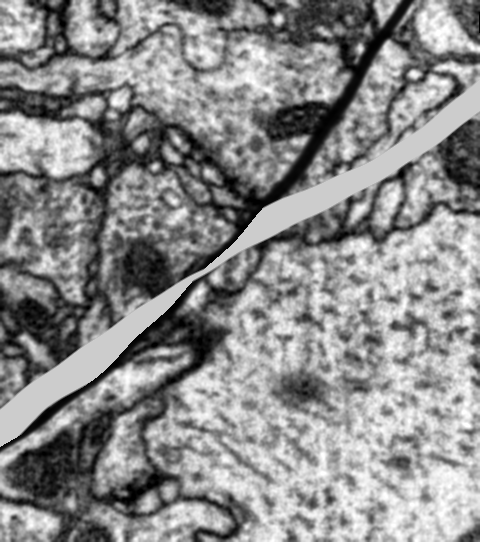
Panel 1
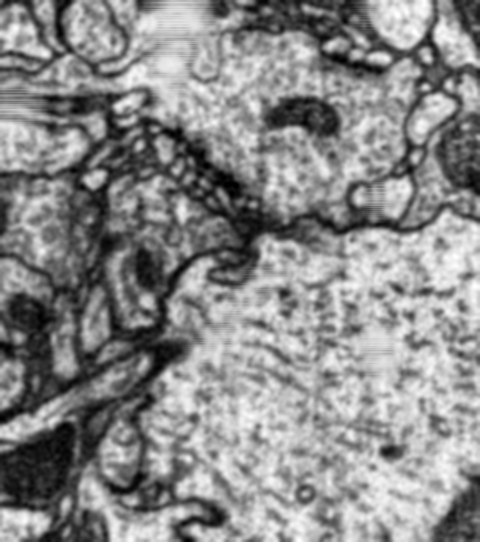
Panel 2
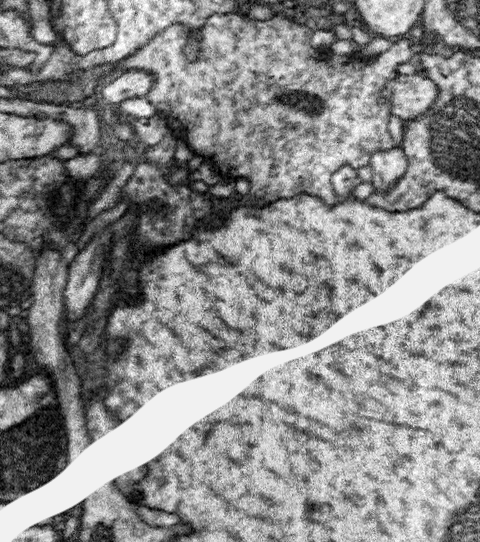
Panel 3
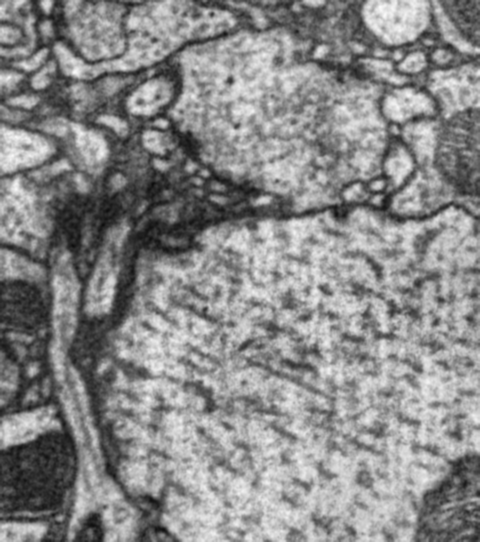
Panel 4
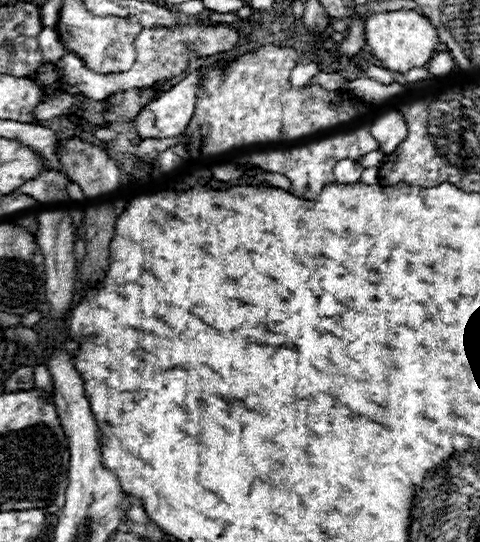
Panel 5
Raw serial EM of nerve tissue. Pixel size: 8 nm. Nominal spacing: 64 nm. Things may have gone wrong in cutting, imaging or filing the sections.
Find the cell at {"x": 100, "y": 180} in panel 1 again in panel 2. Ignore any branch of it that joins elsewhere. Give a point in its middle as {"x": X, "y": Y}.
{"x": 93, "y": 181}

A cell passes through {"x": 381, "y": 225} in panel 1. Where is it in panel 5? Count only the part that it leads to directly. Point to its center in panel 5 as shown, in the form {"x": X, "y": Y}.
{"x": 390, "y": 128}

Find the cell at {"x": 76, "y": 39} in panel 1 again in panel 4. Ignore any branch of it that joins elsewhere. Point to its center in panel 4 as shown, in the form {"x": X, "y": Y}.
{"x": 95, "y": 28}

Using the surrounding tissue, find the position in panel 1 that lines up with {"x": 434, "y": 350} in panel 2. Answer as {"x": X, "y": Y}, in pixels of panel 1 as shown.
{"x": 435, "y": 354}

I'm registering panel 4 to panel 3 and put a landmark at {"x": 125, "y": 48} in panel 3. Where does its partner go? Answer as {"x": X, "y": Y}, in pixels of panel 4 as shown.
{"x": 134, "y": 62}

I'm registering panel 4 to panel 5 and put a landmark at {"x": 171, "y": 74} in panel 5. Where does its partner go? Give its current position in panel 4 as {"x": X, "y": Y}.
{"x": 164, "y": 53}

